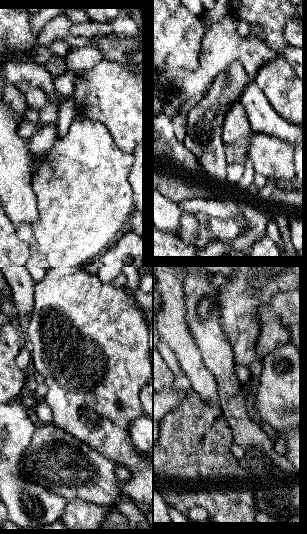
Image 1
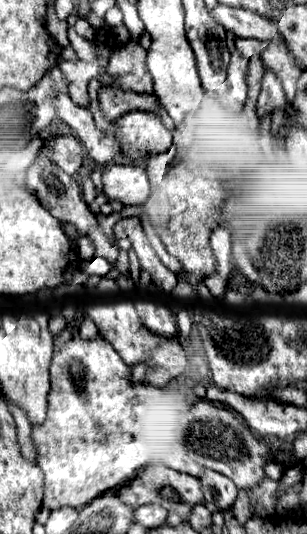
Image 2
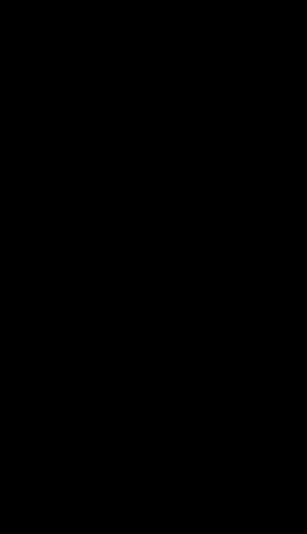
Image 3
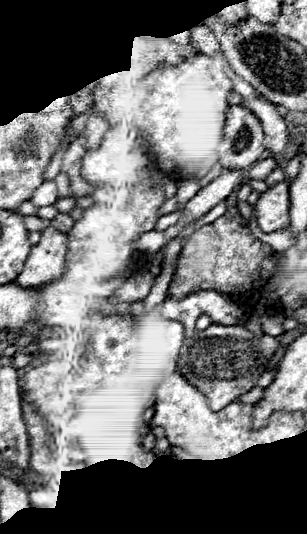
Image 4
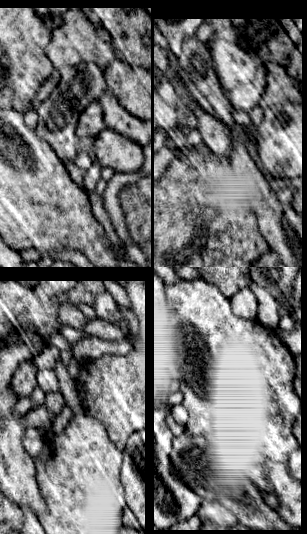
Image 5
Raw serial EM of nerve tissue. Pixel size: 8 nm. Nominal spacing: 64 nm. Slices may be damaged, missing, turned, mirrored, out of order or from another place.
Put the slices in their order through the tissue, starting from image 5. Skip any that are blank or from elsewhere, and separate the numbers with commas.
5, 1, 2, 4

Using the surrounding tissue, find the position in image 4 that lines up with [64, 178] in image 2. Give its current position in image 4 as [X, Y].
[257, 143]

